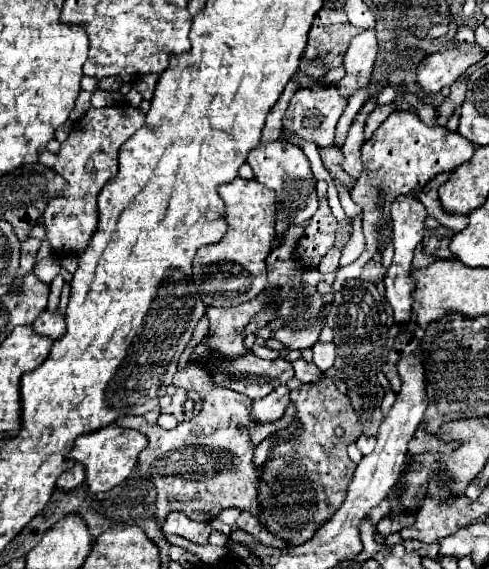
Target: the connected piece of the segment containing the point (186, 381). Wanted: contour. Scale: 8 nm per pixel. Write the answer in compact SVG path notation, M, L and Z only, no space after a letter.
M186 365L184 371L176 373L174 385L178 385L182 389L194 389L200 395L204 395L202 411L192 421L184 421L172 430L163 430L157 424L151 425L145 421L143 416L126 416L116 421L116 425L136 429L148 437L148 447L138 457L138 469L144 477L150 477L154 487L156 487L156 513L154 513L154 517L156 517L158 525L162 527L162 523L166 521L166 517L172 511L180 511L186 517L190 517L192 521L206 521L206 517L214 519L220 511L224 511L228 507L238 507L242 511L250 511L252 515L258 515L256 485L260 483L262 467L256 469L252 465L254 447L242 445L242 433L248 433L246 427L250 423L254 423L250 419L252 401L248 401L248 397L234 393L230 389L220 389L218 385L214 385L208 379L208 375L202 369L192 369L192 365Z

